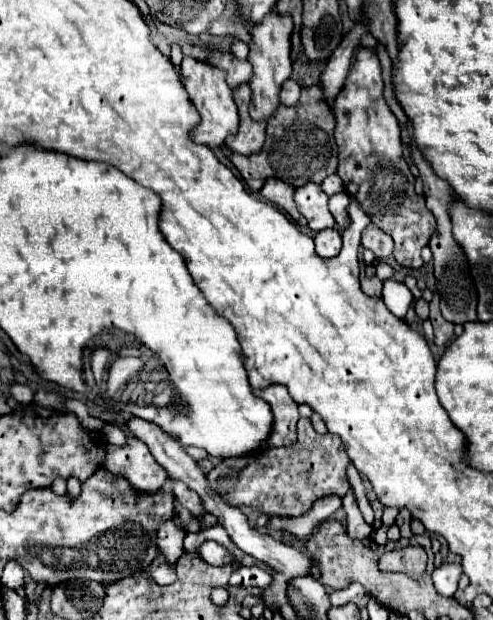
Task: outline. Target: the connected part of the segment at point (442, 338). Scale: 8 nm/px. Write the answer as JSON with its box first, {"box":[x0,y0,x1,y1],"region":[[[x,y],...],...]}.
{"box":[429,293,453,345],"region":[[[435,293],[433,301],[429,303],[431,305],[431,323],[435,327],[435,343],[437,345],[447,345],[451,339],[453,339],[453,323],[445,321],[441,311],[439,311],[439,295]]]}

